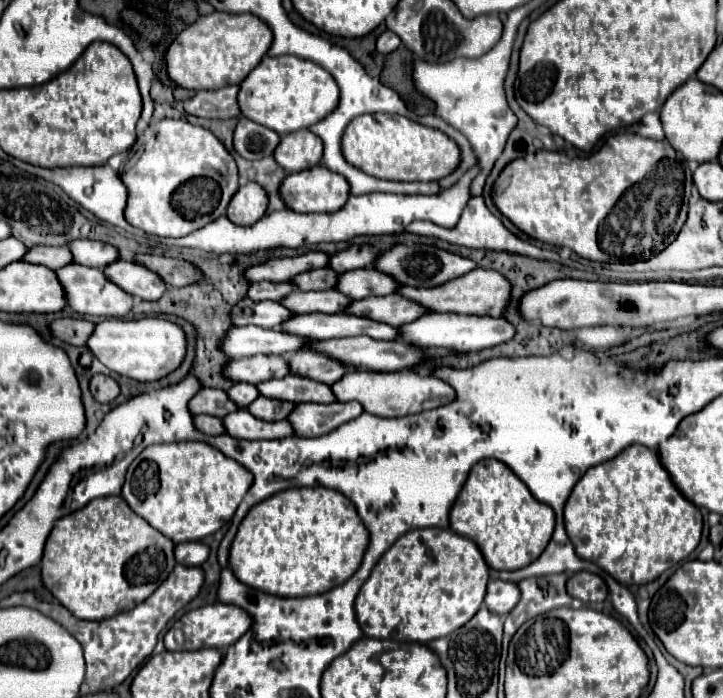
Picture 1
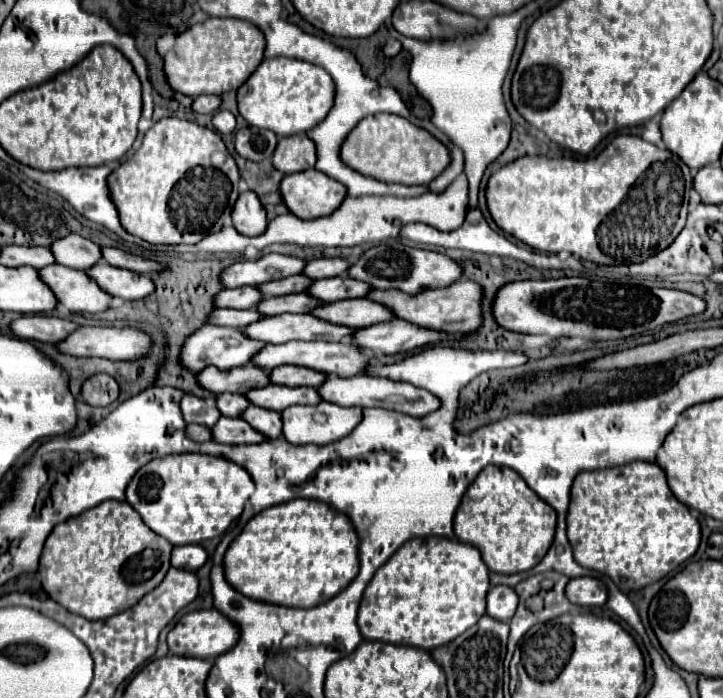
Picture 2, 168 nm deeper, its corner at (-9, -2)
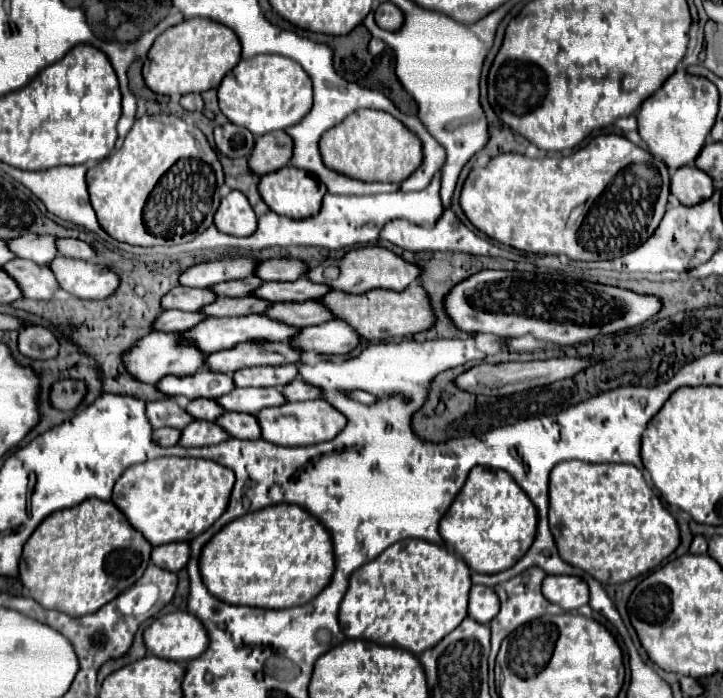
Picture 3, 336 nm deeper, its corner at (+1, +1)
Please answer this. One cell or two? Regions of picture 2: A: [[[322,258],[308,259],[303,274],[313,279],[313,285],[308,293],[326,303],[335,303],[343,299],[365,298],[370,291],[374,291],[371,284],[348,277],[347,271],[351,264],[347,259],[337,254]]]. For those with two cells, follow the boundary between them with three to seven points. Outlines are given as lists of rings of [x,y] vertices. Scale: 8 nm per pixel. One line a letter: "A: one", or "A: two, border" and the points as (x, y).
A: two, border (346, 274), (318, 278), (314, 281)

